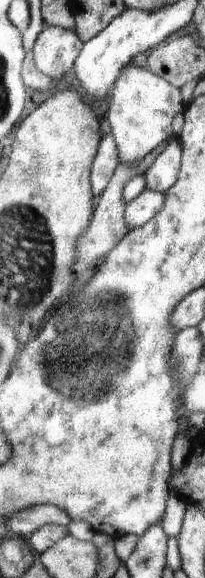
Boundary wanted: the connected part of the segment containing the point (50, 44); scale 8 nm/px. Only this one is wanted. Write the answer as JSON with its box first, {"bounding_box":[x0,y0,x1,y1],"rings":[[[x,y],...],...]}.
{"bounding_box":[33,25,85,79],"rings":[[[47,25],[36,43],[33,61],[52,79],[64,79],[84,50],[85,42],[76,30]]]}

